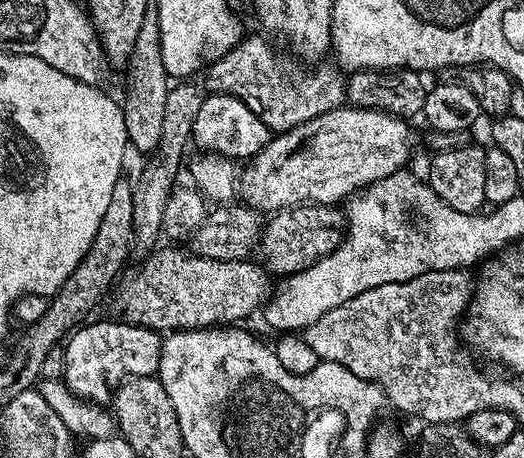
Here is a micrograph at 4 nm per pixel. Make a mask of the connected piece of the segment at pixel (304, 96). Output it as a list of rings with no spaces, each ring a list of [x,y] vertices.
[[[251,35],[244,36],[243,40],[225,56],[210,62],[206,70],[206,88],[212,93],[228,93],[241,99],[241,103],[245,103],[245,107],[249,107],[249,111],[253,111],[253,115],[257,115],[257,119],[261,119],[261,123],[265,123],[265,127],[269,127],[275,135],[289,131],[301,123],[309,123],[309,119],[317,119],[317,115],[325,115],[346,102],[347,83],[344,74],[334,64],[331,66],[327,65],[328,63],[319,63],[312,68],[315,69],[312,73],[305,74],[300,81],[283,81],[287,77],[287,69],[283,65],[274,65],[271,62],[274,57],[275,53],[269,46],[255,45]]]

